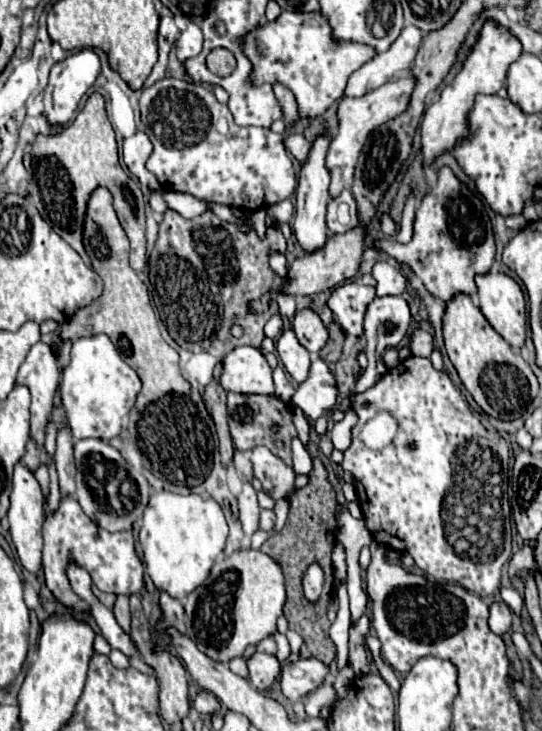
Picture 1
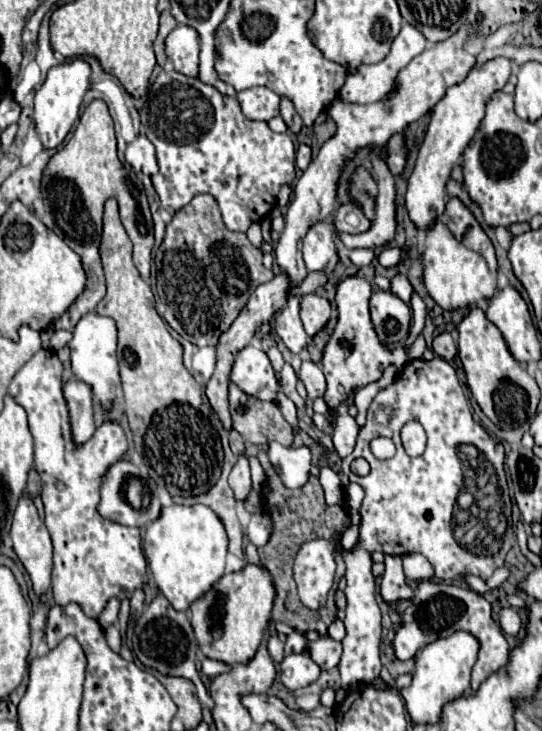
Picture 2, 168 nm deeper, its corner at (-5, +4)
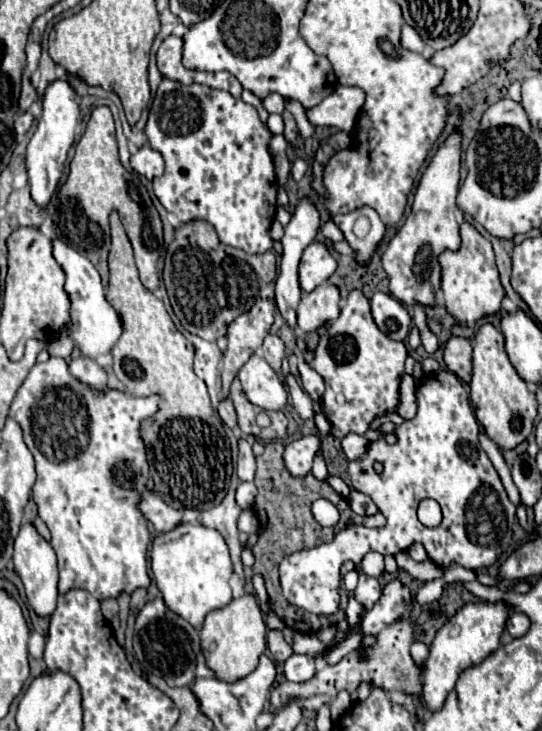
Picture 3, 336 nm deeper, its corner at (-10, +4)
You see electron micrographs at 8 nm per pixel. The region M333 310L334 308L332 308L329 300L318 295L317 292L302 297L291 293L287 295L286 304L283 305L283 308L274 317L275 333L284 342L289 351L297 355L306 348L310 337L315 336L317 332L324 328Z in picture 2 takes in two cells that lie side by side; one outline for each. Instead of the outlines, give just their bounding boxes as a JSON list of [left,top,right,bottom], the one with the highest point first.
[[300,293,332,337],[275,293,310,355]]

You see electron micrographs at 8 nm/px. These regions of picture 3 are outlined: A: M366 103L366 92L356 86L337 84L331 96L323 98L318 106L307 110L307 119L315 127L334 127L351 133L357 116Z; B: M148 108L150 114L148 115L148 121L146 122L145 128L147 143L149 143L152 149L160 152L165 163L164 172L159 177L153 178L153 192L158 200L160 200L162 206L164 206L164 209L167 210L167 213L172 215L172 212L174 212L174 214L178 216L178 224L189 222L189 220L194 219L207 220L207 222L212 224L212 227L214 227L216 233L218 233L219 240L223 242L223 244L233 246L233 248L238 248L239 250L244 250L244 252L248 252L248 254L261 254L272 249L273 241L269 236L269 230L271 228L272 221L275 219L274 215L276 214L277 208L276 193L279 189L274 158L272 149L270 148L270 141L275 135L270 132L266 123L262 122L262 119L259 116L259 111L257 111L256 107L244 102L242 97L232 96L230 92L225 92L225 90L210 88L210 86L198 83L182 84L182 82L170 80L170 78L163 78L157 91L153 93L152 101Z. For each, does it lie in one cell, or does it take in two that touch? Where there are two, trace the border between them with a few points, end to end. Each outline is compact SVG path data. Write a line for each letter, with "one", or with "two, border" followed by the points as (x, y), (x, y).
A: one
B: one

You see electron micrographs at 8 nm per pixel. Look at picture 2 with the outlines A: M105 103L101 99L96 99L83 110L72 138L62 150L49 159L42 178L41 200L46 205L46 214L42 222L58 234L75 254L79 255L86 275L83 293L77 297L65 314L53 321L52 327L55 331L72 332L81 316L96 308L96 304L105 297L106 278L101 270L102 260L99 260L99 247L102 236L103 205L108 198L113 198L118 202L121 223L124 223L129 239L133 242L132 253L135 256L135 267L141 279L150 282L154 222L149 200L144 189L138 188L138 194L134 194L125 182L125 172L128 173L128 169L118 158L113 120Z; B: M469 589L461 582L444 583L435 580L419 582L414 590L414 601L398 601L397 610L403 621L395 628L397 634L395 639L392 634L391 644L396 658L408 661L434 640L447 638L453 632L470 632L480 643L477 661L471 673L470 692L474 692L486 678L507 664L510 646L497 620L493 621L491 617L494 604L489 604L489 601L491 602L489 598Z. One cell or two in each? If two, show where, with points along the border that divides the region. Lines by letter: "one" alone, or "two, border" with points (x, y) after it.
A: one
B: one

